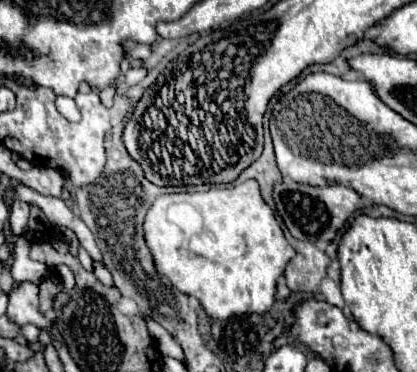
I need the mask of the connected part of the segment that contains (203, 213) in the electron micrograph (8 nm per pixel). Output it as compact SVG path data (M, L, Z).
M246 180L230 188L158 196L146 214L144 234L156 270L168 276L180 292L196 296L206 314L214 320L228 320L230 316L242 314L266 314L274 304L276 282L284 274L286 264L294 258L294 248L288 244L274 210L264 202L256 180Z

